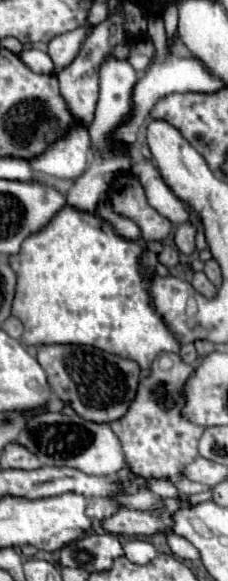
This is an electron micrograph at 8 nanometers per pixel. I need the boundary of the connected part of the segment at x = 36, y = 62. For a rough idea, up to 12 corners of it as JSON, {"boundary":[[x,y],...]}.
{"boundary":[[25,48],[19,56],[33,72],[53,72],[49,54]]}

